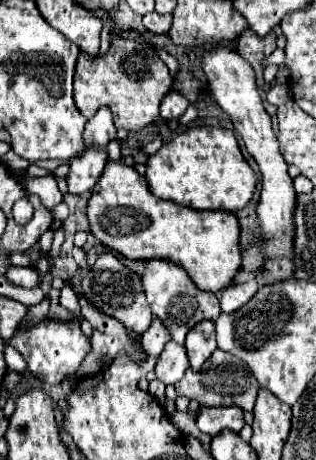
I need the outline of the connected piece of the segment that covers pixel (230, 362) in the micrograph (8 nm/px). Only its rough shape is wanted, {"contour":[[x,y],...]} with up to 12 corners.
{"contour":[[217,349],[187,369],[179,397],[201,407],[253,409],[259,383]]}

